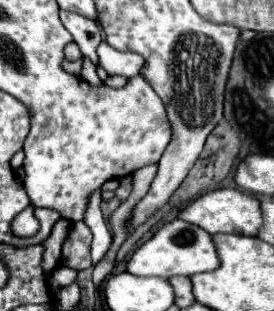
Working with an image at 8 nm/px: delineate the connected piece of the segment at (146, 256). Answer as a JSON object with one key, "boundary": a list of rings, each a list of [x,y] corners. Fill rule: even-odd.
{"boundary":[[[173,220],[165,224],[149,242],[145,242],[129,260],[127,272],[135,276],[155,276],[155,274],[199,274],[199,272],[211,272],[219,268],[219,256],[213,244],[211,234],[201,230],[195,224],[189,224],[185,220]]]}

